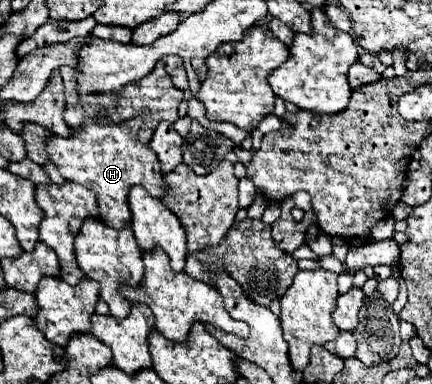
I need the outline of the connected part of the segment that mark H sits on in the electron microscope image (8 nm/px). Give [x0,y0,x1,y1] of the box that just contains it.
[47,119,167,229]

